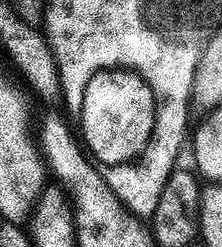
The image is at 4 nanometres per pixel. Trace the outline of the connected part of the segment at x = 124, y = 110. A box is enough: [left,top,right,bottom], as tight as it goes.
[80,72,147,168]

